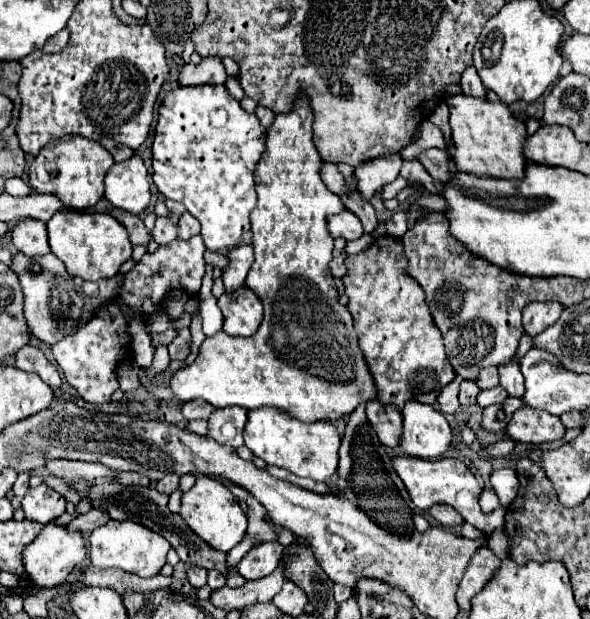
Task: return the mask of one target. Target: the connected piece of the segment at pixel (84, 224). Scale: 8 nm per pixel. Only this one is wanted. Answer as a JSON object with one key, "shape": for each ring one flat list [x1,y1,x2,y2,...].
{"shape":[[60,209,48,221,48,239,52,253,66,265,66,271,84,281,114,277,124,261,132,255,132,245,126,229,108,213,80,213]]}

